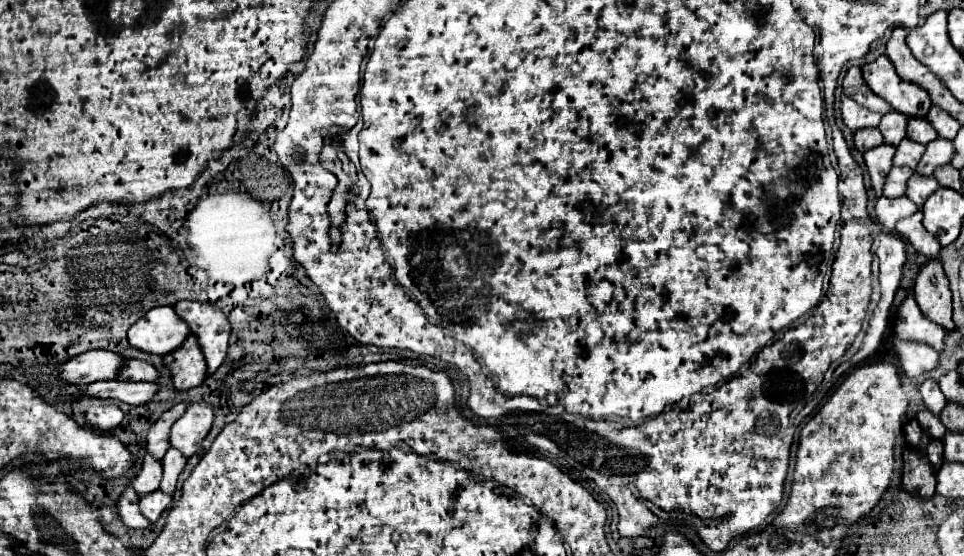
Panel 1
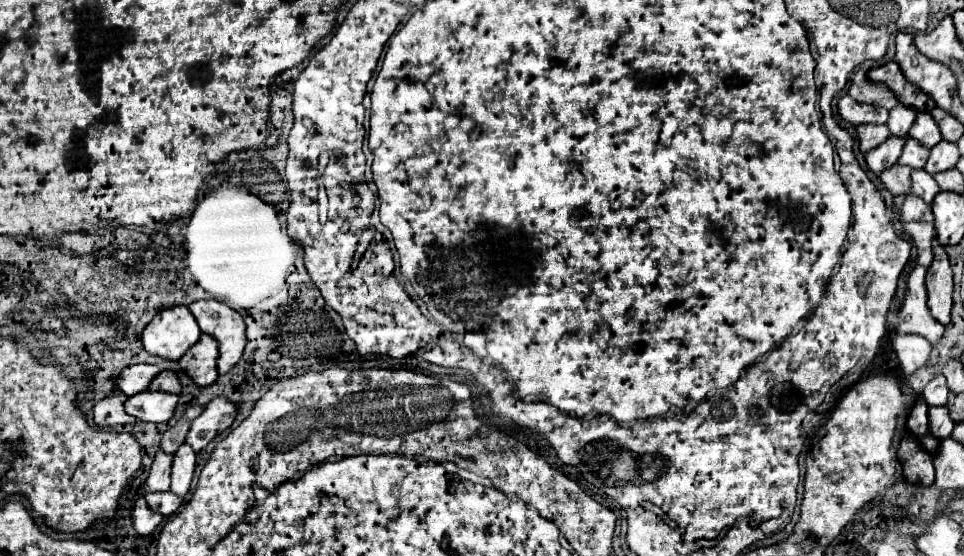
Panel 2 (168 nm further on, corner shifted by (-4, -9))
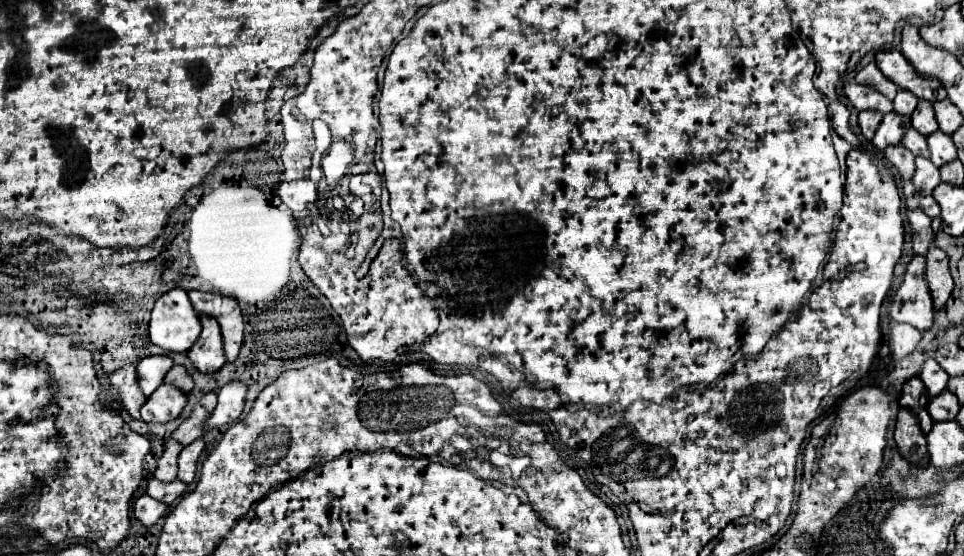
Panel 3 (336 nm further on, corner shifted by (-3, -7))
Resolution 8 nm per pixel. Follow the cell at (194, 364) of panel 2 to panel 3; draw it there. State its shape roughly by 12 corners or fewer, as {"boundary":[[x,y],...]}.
{"boundary":[[200,316],[202,334],[186,354],[200,372],[226,364],[220,326]]}

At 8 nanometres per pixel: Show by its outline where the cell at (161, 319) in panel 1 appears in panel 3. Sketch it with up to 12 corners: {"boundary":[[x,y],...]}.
{"boundary":[[182,288],[156,300],[152,344],[186,352],[200,316]]}

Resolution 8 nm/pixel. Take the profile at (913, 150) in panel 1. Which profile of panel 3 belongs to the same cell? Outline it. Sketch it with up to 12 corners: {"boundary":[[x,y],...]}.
{"boundary":[[910,128],[902,146],[914,156],[930,158],[926,136]]}

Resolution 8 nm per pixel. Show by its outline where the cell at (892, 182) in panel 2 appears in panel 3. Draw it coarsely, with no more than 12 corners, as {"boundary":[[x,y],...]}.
{"boundary":[[902,144],[888,146],[884,156],[902,180],[914,176],[914,156]]}

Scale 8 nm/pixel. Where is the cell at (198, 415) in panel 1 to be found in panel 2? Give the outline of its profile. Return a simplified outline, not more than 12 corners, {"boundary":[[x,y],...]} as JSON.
{"boundary":[[223,396],[213,398],[193,420],[187,444],[203,450],[225,432],[237,408]]}

